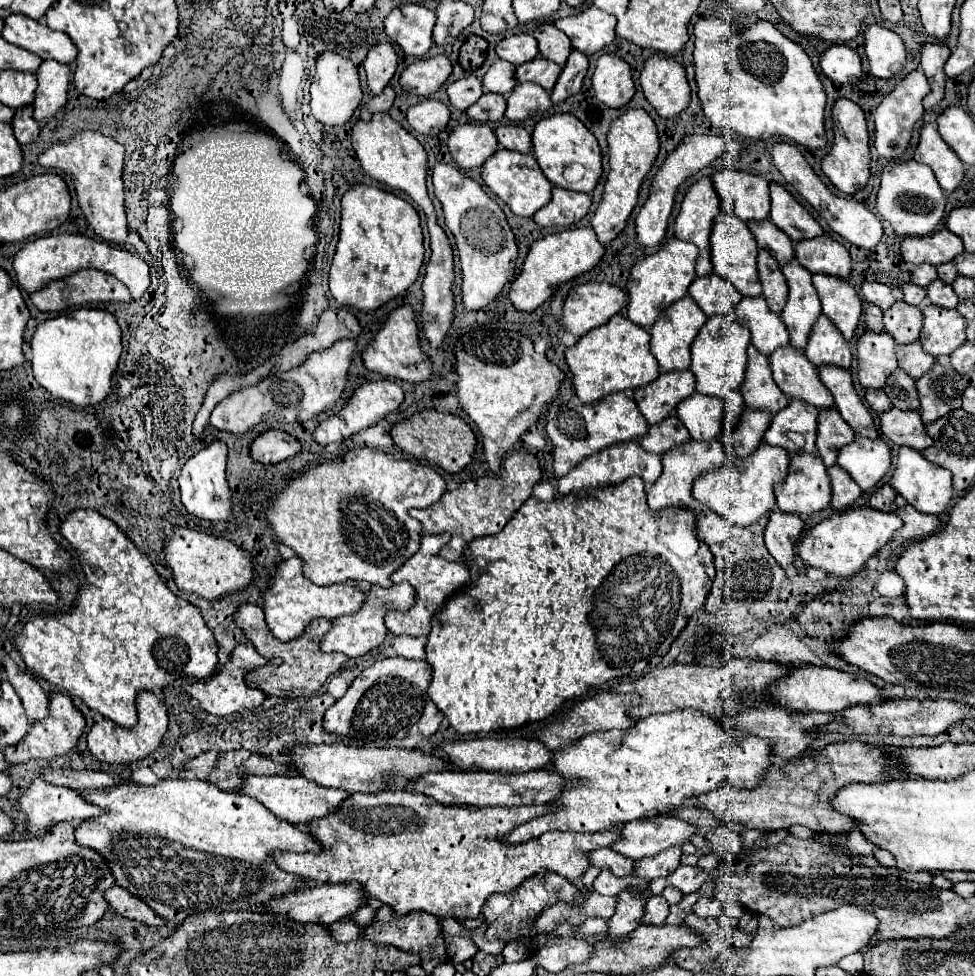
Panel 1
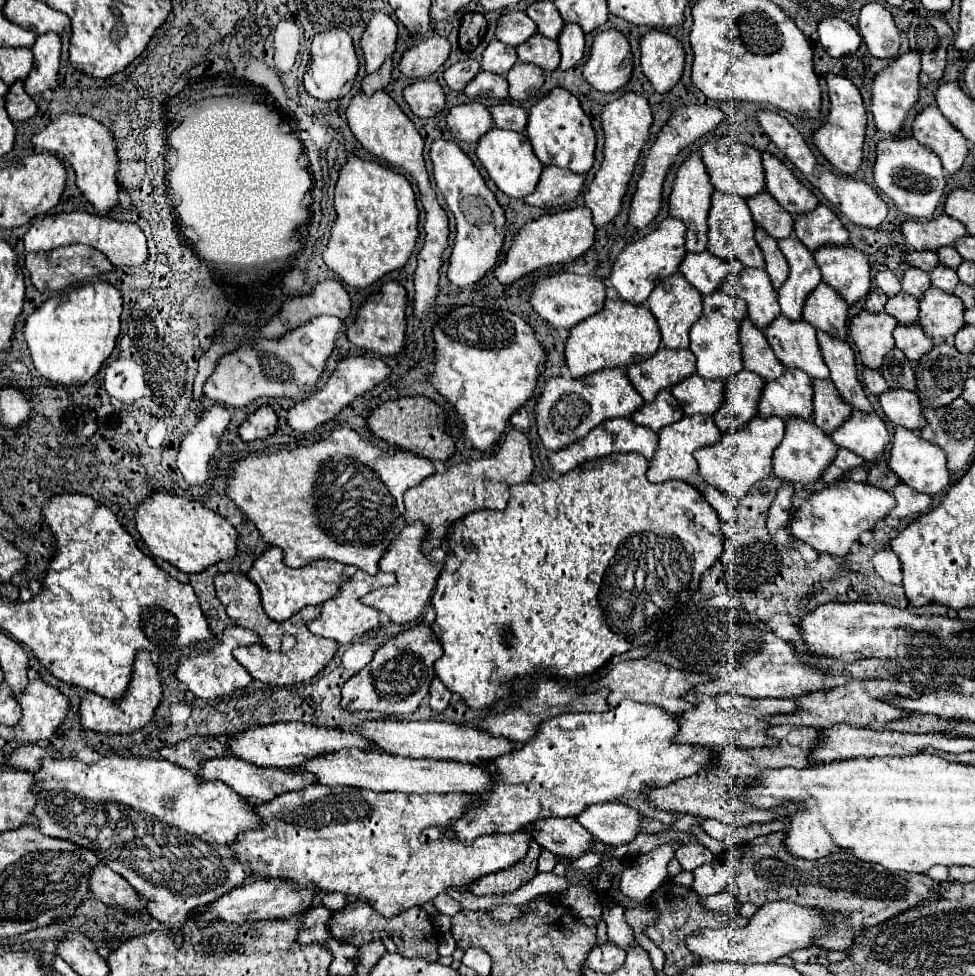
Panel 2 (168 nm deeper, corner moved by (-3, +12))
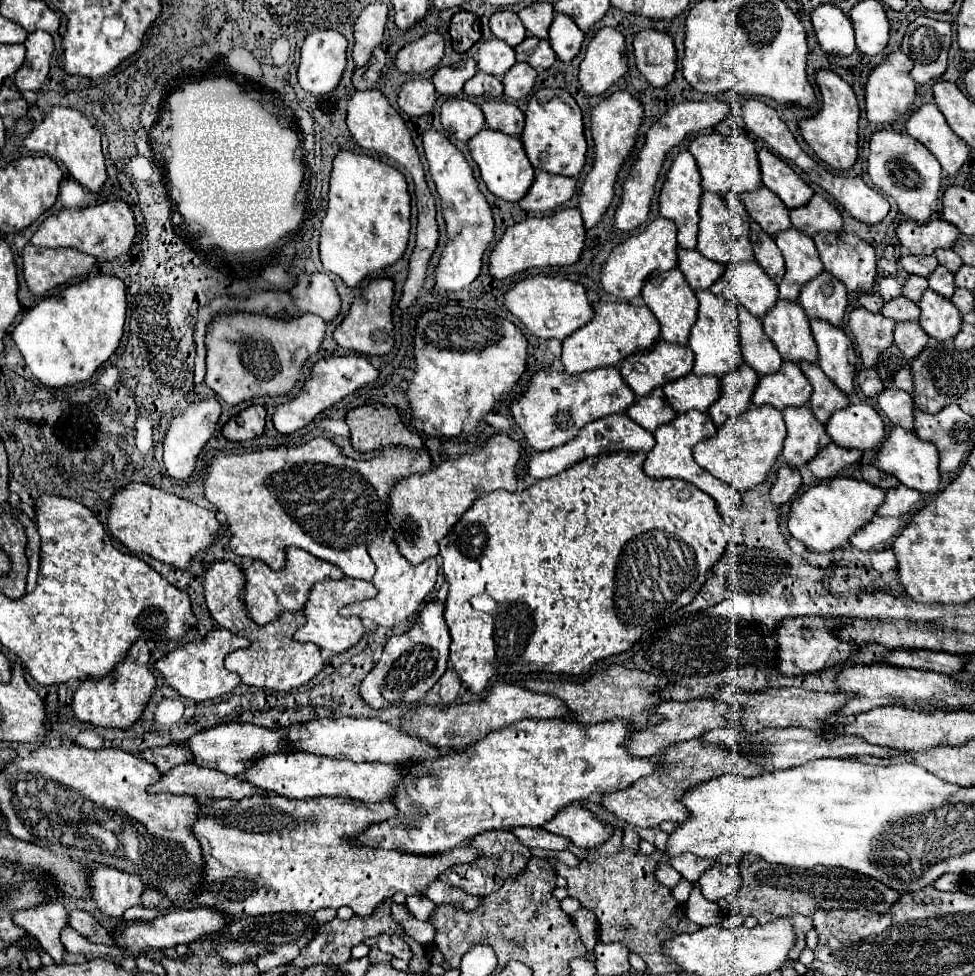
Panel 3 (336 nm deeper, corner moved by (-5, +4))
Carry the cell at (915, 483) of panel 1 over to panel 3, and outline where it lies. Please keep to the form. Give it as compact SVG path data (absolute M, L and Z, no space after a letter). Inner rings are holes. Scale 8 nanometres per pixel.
M893 426L889 436L881 442L877 452L877 468L895 476L901 484L919 490L921 494L935 494L939 492L939 454L937 448L929 442L921 442L915 432L907 432L899 426Z

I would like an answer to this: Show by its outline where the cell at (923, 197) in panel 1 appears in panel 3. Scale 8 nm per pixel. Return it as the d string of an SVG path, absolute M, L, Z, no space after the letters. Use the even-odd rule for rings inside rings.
M877 130L871 134L869 140L869 160L867 160L867 174L871 176L873 184L887 196L891 196L899 212L907 218L923 224L931 216L931 208L939 196L941 188L941 164L937 158L913 136L907 132L897 130Z

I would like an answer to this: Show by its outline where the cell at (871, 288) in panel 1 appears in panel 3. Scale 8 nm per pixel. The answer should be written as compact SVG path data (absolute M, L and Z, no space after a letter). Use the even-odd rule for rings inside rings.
M887 276L887 278L881 278L881 280L879 280L877 290L879 290L879 294L881 294L885 300L891 300L891 298L901 296L901 282L899 282L895 276Z

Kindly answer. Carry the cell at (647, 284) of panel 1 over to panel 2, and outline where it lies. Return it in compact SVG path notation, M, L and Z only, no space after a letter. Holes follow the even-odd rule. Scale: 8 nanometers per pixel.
M667 218L659 224L657 230L653 230L651 234L647 234L645 238L629 244L617 258L617 262L613 264L613 272L611 272L611 282L615 286L615 290L619 292L621 300L641 306L647 302L649 294L653 292L653 286L657 286L659 280L669 278L671 274L679 272L679 266L683 262L683 256L687 254L685 248L685 232L687 228L683 226L683 222L675 220L675 218Z

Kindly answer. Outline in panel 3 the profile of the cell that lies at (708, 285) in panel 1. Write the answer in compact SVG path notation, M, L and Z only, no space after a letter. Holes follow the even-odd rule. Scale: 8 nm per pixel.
M677 246L677 258L679 258L679 270L685 274L693 290L709 288L725 272L725 266L721 266L719 262L707 260L697 250L685 250Z

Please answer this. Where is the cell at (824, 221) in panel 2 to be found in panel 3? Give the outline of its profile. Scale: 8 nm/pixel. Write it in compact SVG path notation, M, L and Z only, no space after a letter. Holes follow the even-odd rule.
M813 194L809 204L793 208L791 210L793 226L809 236L827 230L827 232L837 232L843 226L843 218L839 210L827 202L821 194Z

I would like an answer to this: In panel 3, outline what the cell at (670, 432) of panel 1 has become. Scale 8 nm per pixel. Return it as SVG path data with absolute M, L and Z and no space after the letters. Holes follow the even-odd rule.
M655 388L651 394L641 396L627 408L627 416L643 426L649 432L655 432L661 424L667 424L675 418L675 410L667 404L663 390Z

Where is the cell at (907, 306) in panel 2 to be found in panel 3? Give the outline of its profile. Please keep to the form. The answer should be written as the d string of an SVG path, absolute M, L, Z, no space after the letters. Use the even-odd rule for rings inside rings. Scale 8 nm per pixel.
M899 296L899 298L885 302L881 314L895 320L895 322L909 322L909 320L917 322L919 320L919 306L915 302L911 302L909 298Z

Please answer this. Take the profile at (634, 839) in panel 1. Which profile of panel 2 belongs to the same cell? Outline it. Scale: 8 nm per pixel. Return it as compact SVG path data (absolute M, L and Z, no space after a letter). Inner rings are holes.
M593 804L577 820L593 834L597 842L619 846L629 844L641 834L641 822L645 820L639 810L627 804Z

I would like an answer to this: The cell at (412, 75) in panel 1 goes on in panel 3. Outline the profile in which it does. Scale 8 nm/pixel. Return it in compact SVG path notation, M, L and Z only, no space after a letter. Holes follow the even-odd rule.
M427 32L421 38L405 44L397 52L397 68L407 74L423 74L439 64L443 56L443 36Z

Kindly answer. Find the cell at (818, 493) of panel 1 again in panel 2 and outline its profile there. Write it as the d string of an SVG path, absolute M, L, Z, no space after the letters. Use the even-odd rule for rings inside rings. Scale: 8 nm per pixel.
M789 418L785 422L785 438L773 454L773 476L781 484L815 484L817 480L821 480L827 466L835 460L835 452L835 442L829 436L825 436L813 422Z

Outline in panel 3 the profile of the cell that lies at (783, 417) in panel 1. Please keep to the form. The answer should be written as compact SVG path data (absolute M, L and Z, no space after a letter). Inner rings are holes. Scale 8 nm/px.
M785 360L777 374L759 378L751 402L755 406L771 404L777 410L783 410L787 406L803 406L809 402L809 398L811 386L799 364Z

